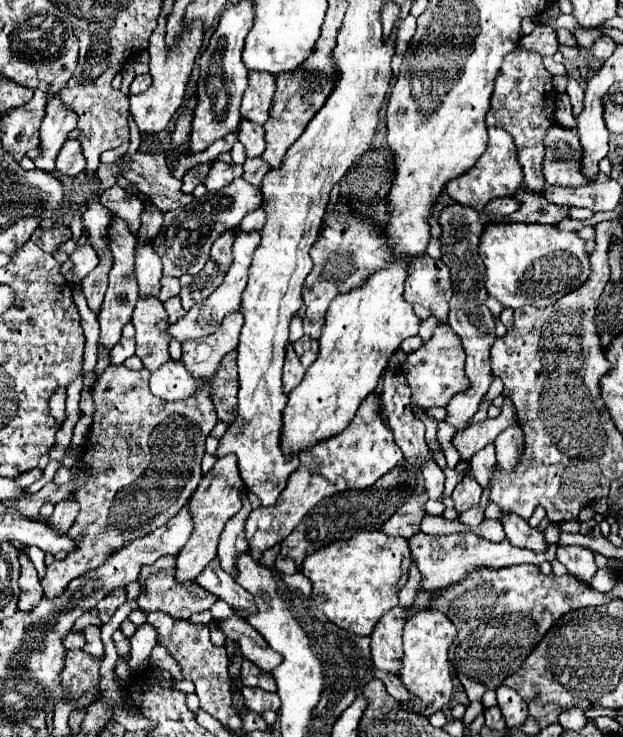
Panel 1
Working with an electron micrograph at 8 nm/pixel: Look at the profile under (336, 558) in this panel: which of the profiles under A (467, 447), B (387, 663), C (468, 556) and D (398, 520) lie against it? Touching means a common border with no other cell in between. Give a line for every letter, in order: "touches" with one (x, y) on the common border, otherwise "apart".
A: apart
B: touches (380, 618)
C: touches (409, 547)
D: touches (393, 535)

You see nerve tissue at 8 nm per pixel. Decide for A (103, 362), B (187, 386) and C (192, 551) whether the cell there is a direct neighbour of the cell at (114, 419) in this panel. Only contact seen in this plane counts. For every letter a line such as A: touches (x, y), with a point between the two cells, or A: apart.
A: touches (104, 370)
B: touches (175, 400)
C: touches (195, 488)

